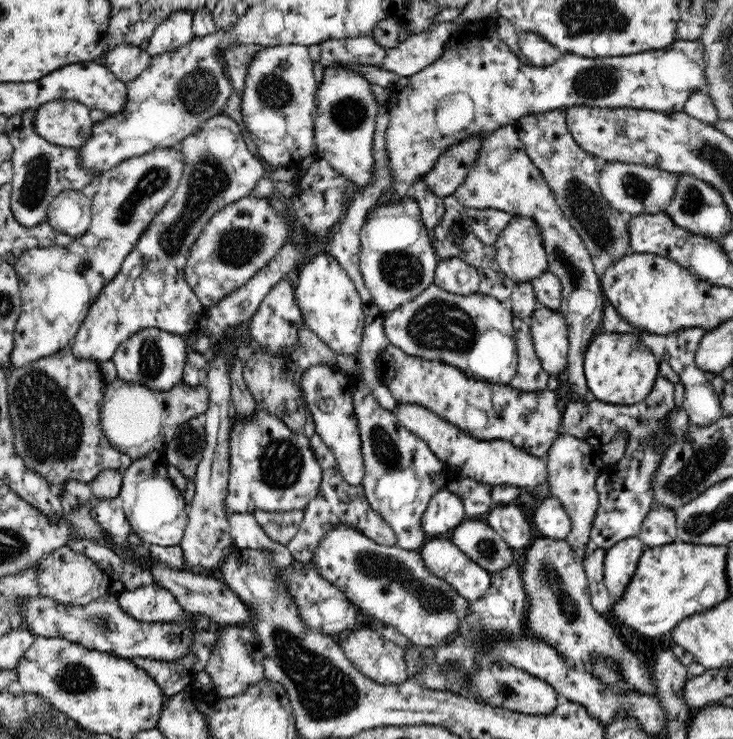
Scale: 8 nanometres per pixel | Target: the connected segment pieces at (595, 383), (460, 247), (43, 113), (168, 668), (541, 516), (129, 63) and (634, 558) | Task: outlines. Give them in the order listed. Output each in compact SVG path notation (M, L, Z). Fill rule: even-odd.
M598 333L584 350L586 385L596 400L618 405L641 402L650 394L658 376L658 358L634 333Z
M454 195L443 197L443 201L444 214L440 218L440 222L430 231L432 247L434 247L437 257L441 259L457 257L464 260L479 272L482 281L479 293L492 296L502 302L511 299L517 284L500 269L493 245L485 245L476 238L468 215L466 215L466 207L463 207Z
M78 101L47 102L36 109L34 130L52 145L76 149L92 130L90 109Z
M218 629L202 631L195 634L188 657L174 662L157 661L149 658L130 658L136 667L146 671L156 685L162 689L164 698L177 692L190 689L190 682L205 666L210 658L210 651L215 649L219 641Z
M554 496L544 499L534 514L534 529L548 538L564 540L571 531L571 518L564 505Z
M122 45L113 48L104 58L104 66L125 84L135 80L148 68L151 58L146 48Z
M630 537L616 542L604 554L603 579L613 600L622 596L644 550L645 547L638 537Z

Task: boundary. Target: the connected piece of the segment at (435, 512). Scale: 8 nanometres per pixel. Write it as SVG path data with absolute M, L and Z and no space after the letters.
M444 488L432 496L424 510L422 530L429 538L448 536L453 528L464 521L464 515L460 498Z

